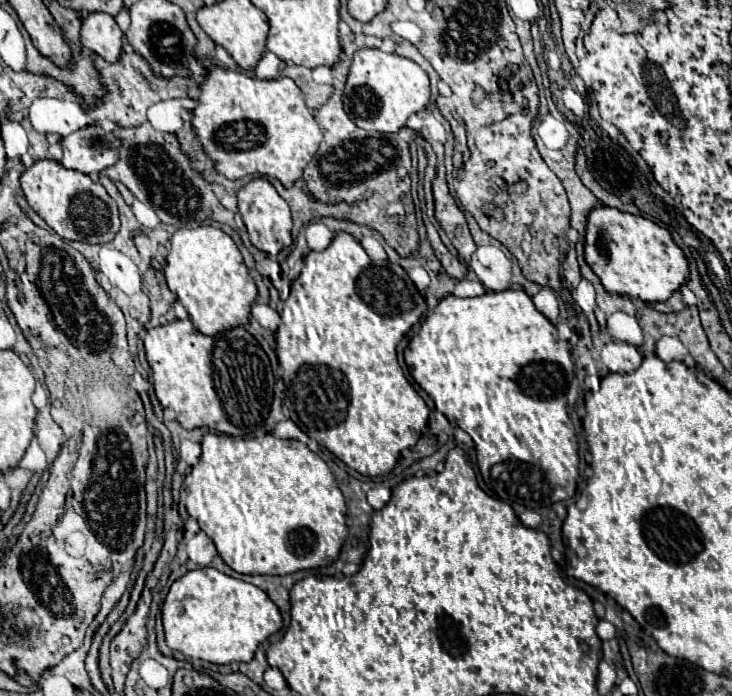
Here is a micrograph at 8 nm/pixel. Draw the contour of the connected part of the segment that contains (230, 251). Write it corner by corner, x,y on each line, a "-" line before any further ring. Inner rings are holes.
213,226
177,230
171,238
165,278
169,290
185,306
193,326
201,334
215,336
249,322
251,304
257,298
257,286
243,264
237,244
223,230

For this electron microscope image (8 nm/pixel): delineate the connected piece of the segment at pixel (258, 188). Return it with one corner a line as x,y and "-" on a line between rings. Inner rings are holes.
265,178
251,180
245,188
239,190
237,198
239,198
239,214
243,216
243,222
255,248
275,256
279,254
281,248
291,246
291,212
287,202
277,194
277,190
269,180

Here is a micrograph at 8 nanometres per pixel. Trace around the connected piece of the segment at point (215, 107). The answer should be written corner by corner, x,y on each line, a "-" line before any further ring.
213,66
207,70
205,80
199,84
199,98
193,108
193,132
199,140
199,148
213,162
213,168
227,176
229,180
239,180
249,174
261,174
269,178
277,178
285,188
291,188
295,180
303,176
305,166
317,152
317,146
323,138
313,112
305,104
305,96
301,88
291,78
275,78
275,80
259,80
251,78
237,70
227,70
223,66

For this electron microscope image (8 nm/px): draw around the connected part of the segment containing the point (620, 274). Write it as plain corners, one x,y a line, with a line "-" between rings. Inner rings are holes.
595,206
587,218
585,260
611,294
631,296
641,302
663,302
687,280
687,258
671,234
643,216
609,206

